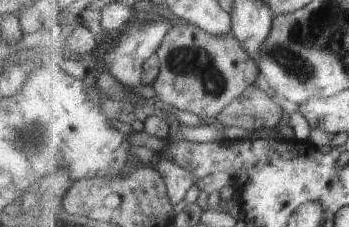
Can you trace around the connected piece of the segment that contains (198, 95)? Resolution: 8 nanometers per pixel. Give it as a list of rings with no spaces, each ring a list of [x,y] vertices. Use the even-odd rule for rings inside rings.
[[[189,22],[174,25],[157,50],[160,74],[152,85],[160,104],[189,111],[200,118],[216,117],[252,85],[259,65],[234,35],[216,36]]]

